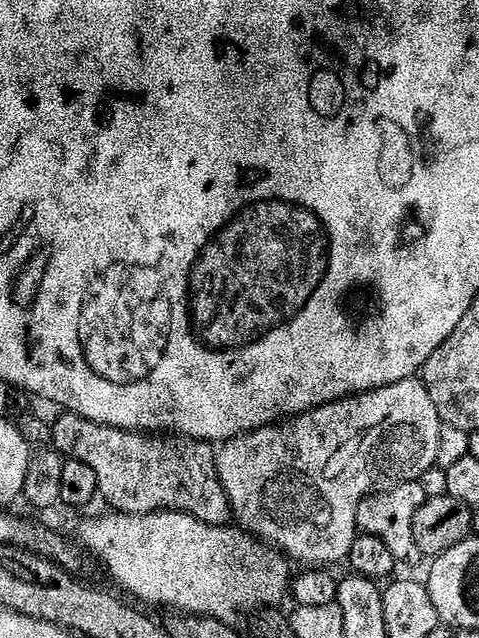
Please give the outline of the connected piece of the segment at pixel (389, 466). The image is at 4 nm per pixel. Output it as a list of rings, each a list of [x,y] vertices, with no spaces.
[[[423,379],[403,380],[397,384],[391,384],[388,388],[380,388],[377,392],[365,391],[363,394],[352,394],[348,402],[343,399],[337,399],[330,406],[309,409],[307,412],[297,415],[291,422],[284,422],[279,426],[265,426],[255,432],[241,434],[227,441],[226,446],[221,447],[224,449],[221,450],[220,454],[218,452],[218,459],[215,461],[227,507],[230,510],[232,507],[237,522],[241,524],[239,527],[241,529],[249,528],[249,530],[244,530],[251,533],[253,537],[259,538],[265,545],[279,550],[289,561],[301,560],[304,564],[302,566],[306,568],[332,568],[334,564],[340,564],[343,561],[345,563],[352,555],[352,547],[358,535],[356,511],[360,508],[360,503],[365,496],[371,492],[376,494],[392,492],[402,485],[421,481],[424,478],[422,476],[426,475],[435,466],[436,459],[440,456],[440,427],[442,427],[442,421]]]

